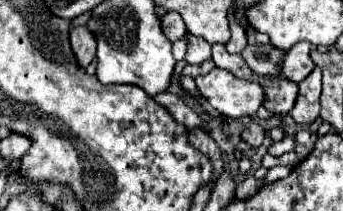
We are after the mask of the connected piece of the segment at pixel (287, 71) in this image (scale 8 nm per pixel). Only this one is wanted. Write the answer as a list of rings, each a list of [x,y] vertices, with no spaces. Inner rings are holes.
[[[302,42],[284,52],[280,76],[284,76],[286,80],[302,82],[312,70],[314,70],[314,62],[310,58],[310,44]]]

